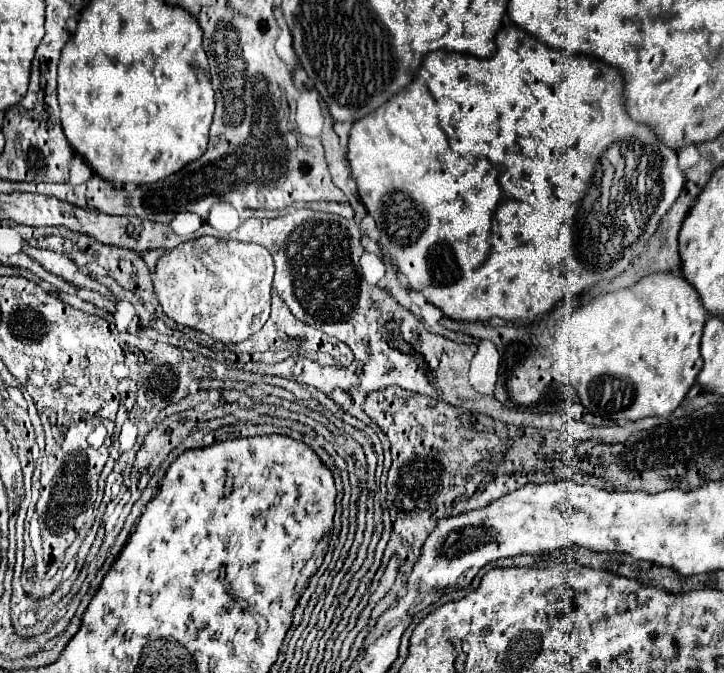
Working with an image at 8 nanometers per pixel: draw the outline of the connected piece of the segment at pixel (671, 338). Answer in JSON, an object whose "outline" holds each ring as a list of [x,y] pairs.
{"outline":[[[655,272],[655,274],[649,274],[645,278],[641,278],[637,284],[629,286],[629,288],[623,288],[623,290],[617,290],[617,292],[607,292],[607,294],[601,294],[597,296],[591,304],[587,306],[581,306],[577,308],[569,318],[567,322],[563,320],[561,322],[561,328],[563,328],[563,334],[565,334],[566,343],[558,343],[553,345],[553,353],[551,355],[551,367],[556,370],[561,378],[575,378],[576,382],[573,387],[577,390],[579,398],[581,398],[581,404],[591,412],[591,414],[597,414],[601,418],[607,418],[607,420],[613,420],[617,424],[623,424],[627,420],[639,420],[639,418],[645,418],[645,416],[669,416],[685,398],[685,394],[689,392],[689,388],[695,384],[697,380],[697,374],[703,366],[703,358],[699,354],[699,342],[701,342],[701,334],[703,334],[703,326],[705,326],[705,318],[707,318],[707,312],[697,296],[697,290],[683,278],[683,276],[673,276],[673,274],[667,274],[667,272]]]}

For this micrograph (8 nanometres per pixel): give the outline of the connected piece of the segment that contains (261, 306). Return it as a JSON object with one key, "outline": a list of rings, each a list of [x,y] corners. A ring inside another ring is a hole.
{"outline":[[[201,236],[197,240],[179,244],[157,262],[153,286],[163,312],[171,320],[183,326],[197,328],[225,344],[237,344],[253,336],[269,320],[271,280],[273,280],[273,258],[263,246],[249,244],[249,242],[219,240],[213,236]]]}

